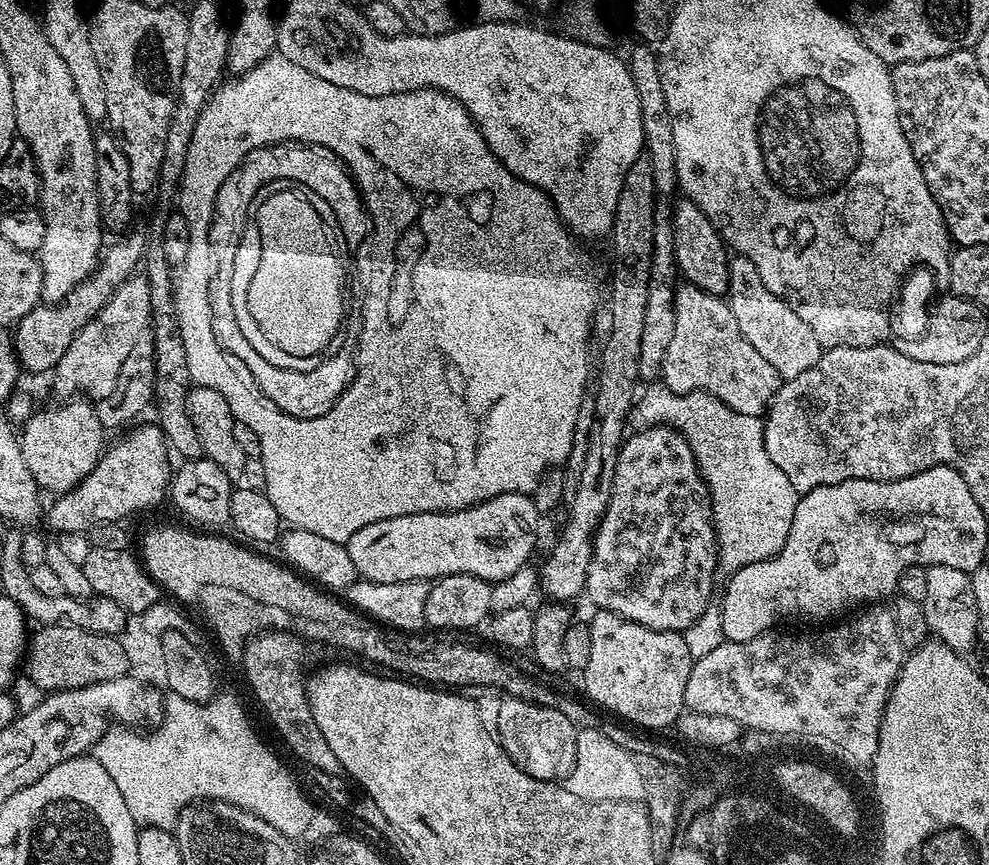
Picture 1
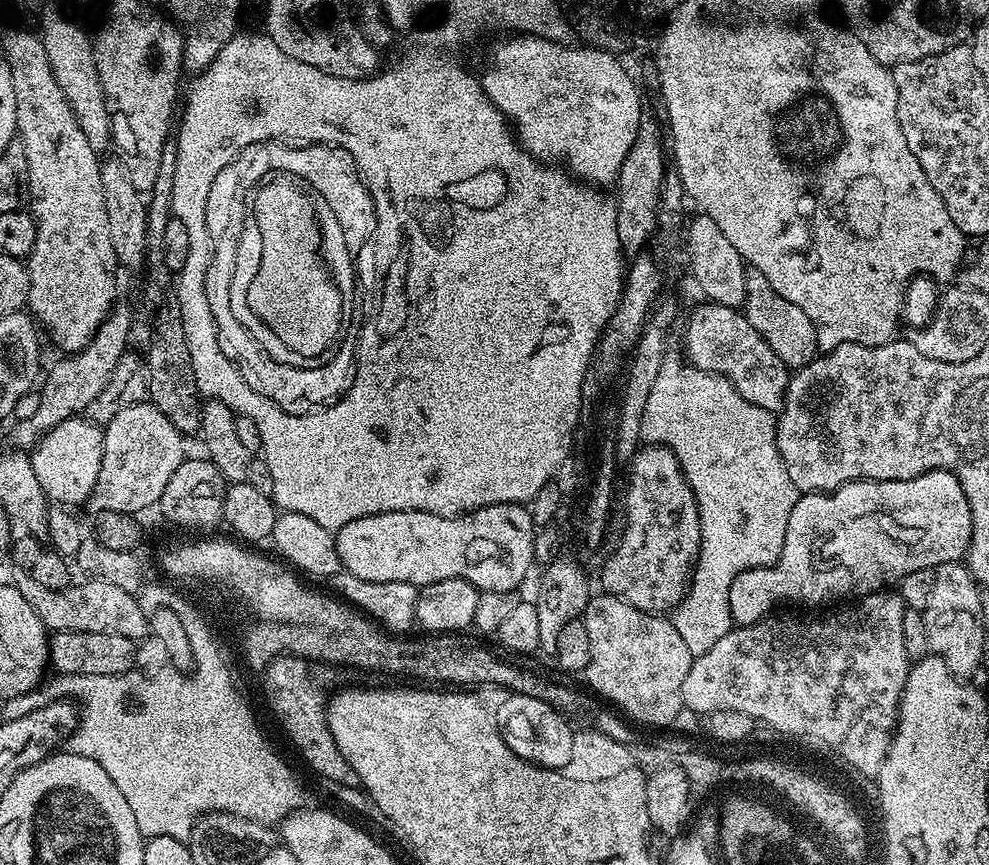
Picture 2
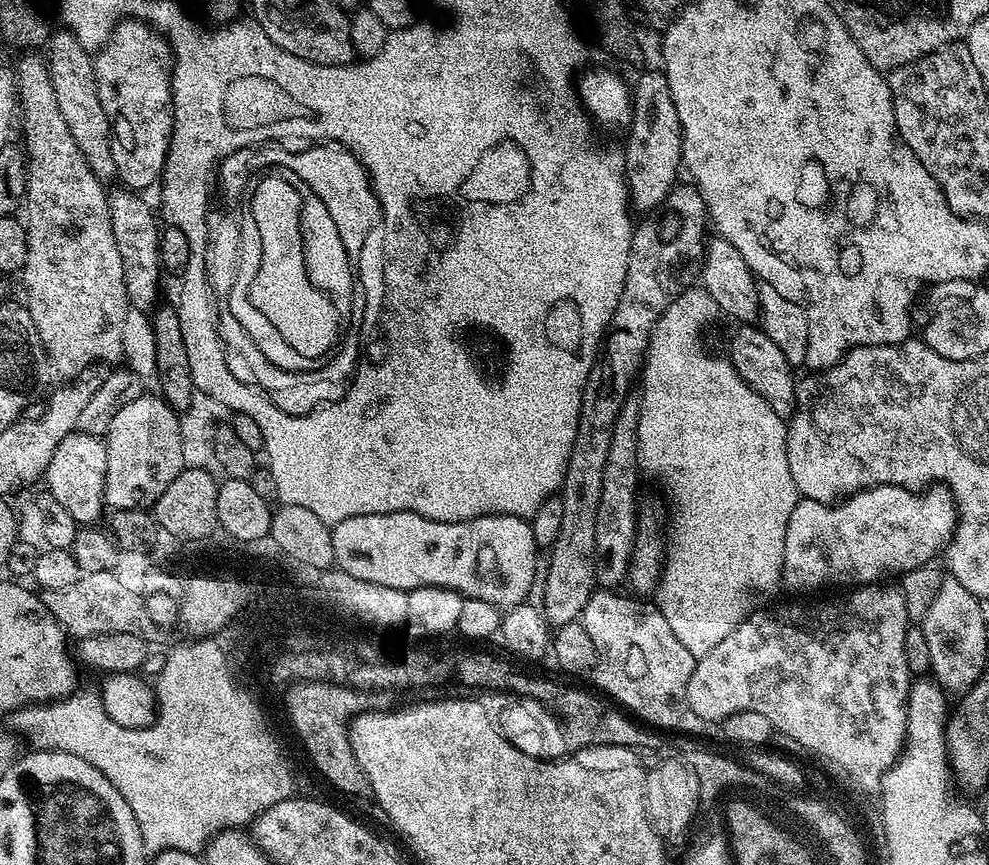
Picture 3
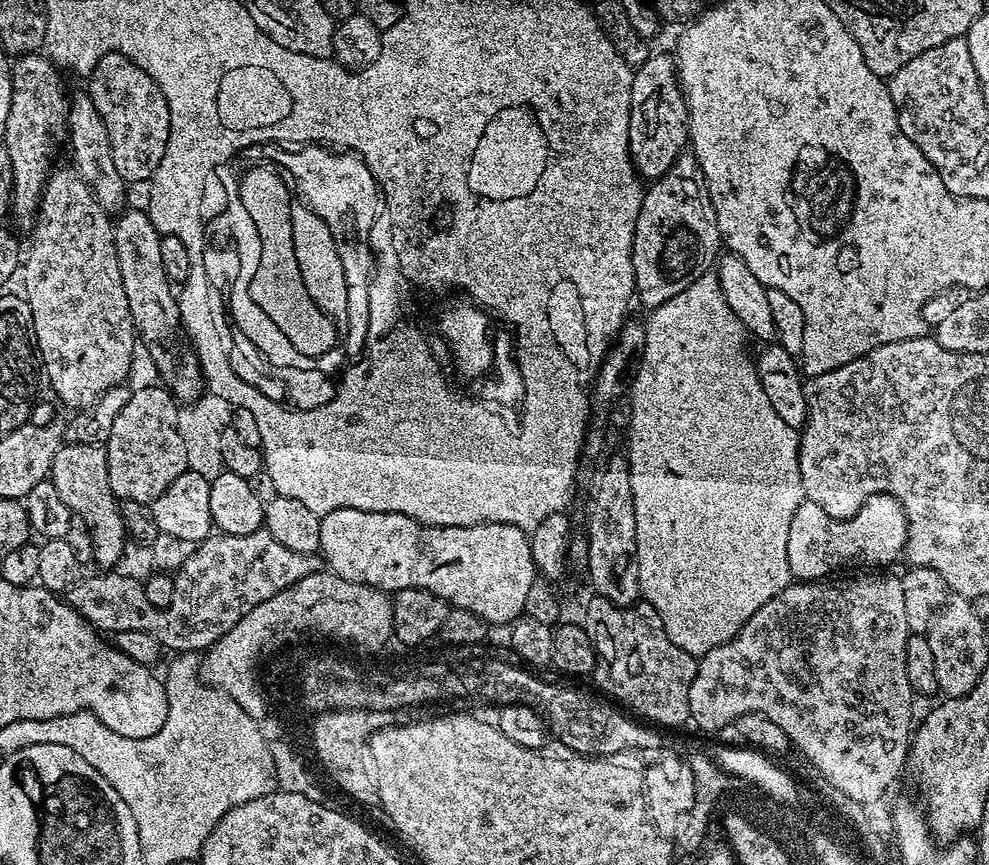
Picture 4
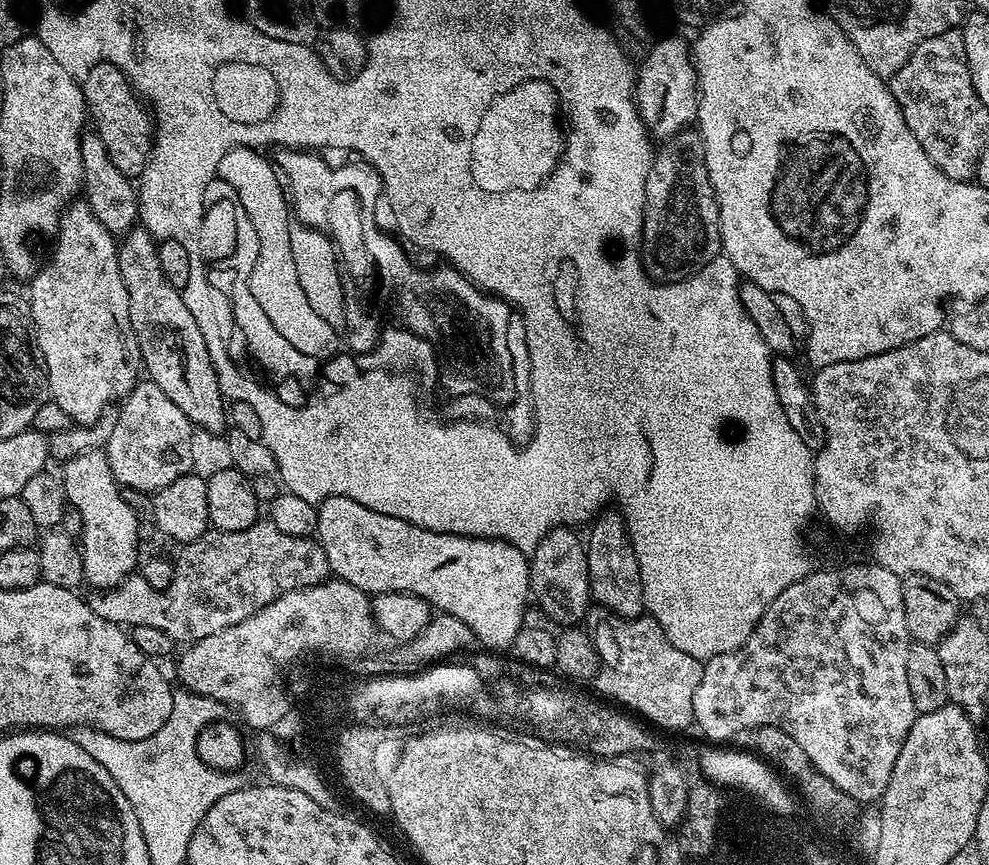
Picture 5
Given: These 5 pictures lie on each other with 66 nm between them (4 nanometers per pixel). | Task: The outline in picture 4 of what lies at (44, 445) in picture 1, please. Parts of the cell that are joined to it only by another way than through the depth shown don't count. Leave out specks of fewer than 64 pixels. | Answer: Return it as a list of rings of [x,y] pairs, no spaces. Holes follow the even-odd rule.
[[[64,444],[57,450],[50,479],[58,494],[62,494],[62,502],[70,506],[73,514],[85,519],[93,539],[92,560],[100,563],[99,567],[104,570],[116,566],[122,557],[122,545],[118,542],[118,530],[122,527],[121,505],[110,490],[107,447],[102,444]]]

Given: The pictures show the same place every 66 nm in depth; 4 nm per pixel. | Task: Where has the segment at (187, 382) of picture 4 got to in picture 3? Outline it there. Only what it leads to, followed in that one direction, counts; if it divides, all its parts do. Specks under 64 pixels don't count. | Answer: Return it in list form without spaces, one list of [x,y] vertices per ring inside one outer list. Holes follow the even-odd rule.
[[[123,186],[117,187],[117,189],[117,192],[114,192],[114,190],[108,192],[108,205],[110,206],[110,210],[112,211],[112,225],[114,226],[114,242],[118,242],[118,254],[122,254],[122,278],[126,282],[126,294],[128,295],[128,303],[129,305],[131,305],[131,307],[137,308],[138,310],[148,314],[153,311],[154,305],[157,303],[157,301],[155,302],[156,291],[158,291],[160,288],[160,276],[162,277],[162,269],[160,267],[160,233],[162,231],[162,228],[161,225],[158,223],[158,216],[157,213],[154,211],[153,205],[151,208],[151,206],[148,205],[142,197],[140,197],[143,195],[141,195],[139,191],[129,190]]]

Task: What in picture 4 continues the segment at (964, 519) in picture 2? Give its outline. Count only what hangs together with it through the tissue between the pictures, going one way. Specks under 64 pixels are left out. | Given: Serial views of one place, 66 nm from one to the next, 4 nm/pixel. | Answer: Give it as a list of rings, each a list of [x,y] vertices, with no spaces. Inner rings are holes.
[[[878,494],[872,496],[856,511],[853,516],[846,518],[845,520],[835,520],[830,518],[830,514],[826,514],[826,510],[822,510],[822,506],[814,506],[814,502],[805,500],[803,504],[798,506],[798,510],[794,510],[794,522],[790,522],[790,538],[788,539],[788,557],[790,558],[790,570],[792,571],[793,577],[800,582],[811,582],[813,580],[822,580],[831,577],[839,568],[852,568],[848,570],[872,570],[877,566],[884,566],[880,564],[892,564],[896,559],[901,559],[904,556],[904,547],[908,541],[910,533],[908,530],[908,515],[904,512],[904,507],[896,501],[892,496],[886,494]]]

